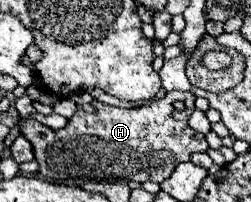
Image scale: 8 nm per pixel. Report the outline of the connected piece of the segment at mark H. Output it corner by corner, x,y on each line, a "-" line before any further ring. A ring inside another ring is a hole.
170,91
165,94
165,98
161,98
161,100
151,100
149,104
143,104
143,106
139,106
139,108
115,108
115,106
107,106
107,104
101,104
101,102
93,102
95,112
87,112
87,110
83,110
83,108
77,108
77,112
69,118
69,124
67,124
63,130
53,130
53,128
41,124
41,122
37,122
37,120
31,120
31,118
17,118
17,124
19,124
21,134
23,134
23,136
31,142
31,146
33,146
35,160
39,162
39,174
41,174
43,178
47,178
47,180
53,180
53,182
67,182
67,180
129,182
129,180
135,180
135,182
139,182
139,184
143,184
143,182
147,182
147,180
151,180
151,182
163,182
167,176
173,174
173,170
177,168
177,164
189,162
189,158
191,158
193,152
207,152
207,148
209,148
207,142
205,142
205,136
199,134
199,132
195,132
195,130
191,130
191,128
187,126
187,118
189,118
191,112
195,110
195,98
197,98
197,96
195,96
193,92
-
177,100
183,100
183,102
185,102
185,110
177,110
177,108
173,106

